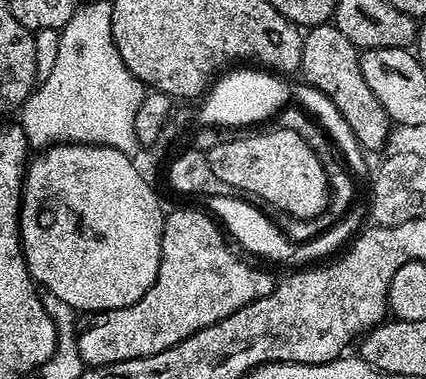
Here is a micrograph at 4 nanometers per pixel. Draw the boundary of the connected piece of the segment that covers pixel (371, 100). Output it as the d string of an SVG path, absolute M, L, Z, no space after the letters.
M335 23L317 24L316 27L307 29L303 33L304 45L302 46L302 62L298 69L299 75L304 75L303 83L309 88L322 90L338 114L346 118L350 130L354 130L354 138L358 138L361 148L365 153L376 152L388 140L388 131L394 128L392 119L382 110L382 102L374 98L370 86L366 86L366 78L362 78L360 65L360 52L336 28Z

